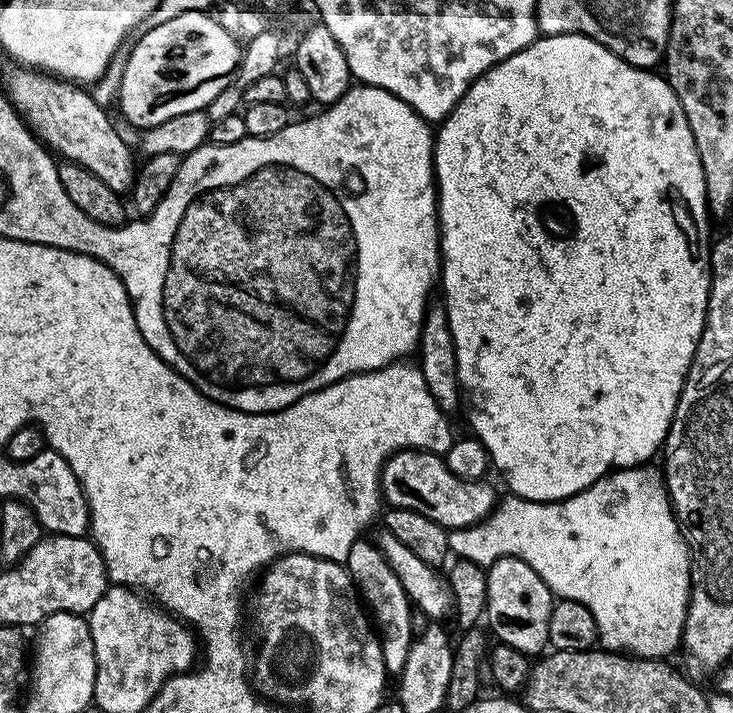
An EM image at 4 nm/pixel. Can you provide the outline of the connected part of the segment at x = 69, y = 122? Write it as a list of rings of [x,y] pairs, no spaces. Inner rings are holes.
[[[12,66],[4,76],[4,84],[21,117],[57,157],[64,156],[60,158],[67,163],[90,170],[90,174],[102,178],[110,190],[124,194],[132,188],[138,173],[137,161],[132,161],[127,142],[104,113],[103,106],[88,93],[91,91],[23,66]]]

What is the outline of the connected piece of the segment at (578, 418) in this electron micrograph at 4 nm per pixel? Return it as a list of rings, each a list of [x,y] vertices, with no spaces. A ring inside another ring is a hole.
[[[562,34],[561,36],[541,35],[526,50],[518,50],[510,58],[495,64],[486,70],[466,90],[466,94],[453,106],[447,120],[439,125],[434,136],[434,167],[436,170],[436,217],[440,220],[440,271],[439,283],[444,283],[442,303],[448,315],[450,334],[454,334],[456,347],[456,373],[461,378],[468,378],[472,372],[472,364],[484,364],[480,368],[480,376],[472,380],[472,428],[475,439],[484,443],[488,451],[490,464],[504,475],[508,483],[507,491],[514,496],[527,500],[551,502],[564,500],[567,496],[586,490],[595,482],[613,470],[634,468],[647,465],[652,455],[661,451],[664,439],[668,437],[668,427],[676,414],[676,403],[680,400],[680,392],[684,389],[684,379],[688,376],[688,367],[696,353],[696,344],[704,329],[704,320],[708,316],[708,295],[712,285],[710,270],[710,239],[708,240],[708,195],[706,194],[706,178],[702,168],[702,158],[698,154],[698,146],[694,146],[694,134],[690,134],[690,122],[686,122],[686,114],[682,110],[682,102],[678,102],[678,94],[670,87],[663,75],[655,76],[655,71],[647,68],[636,68],[626,62],[618,54],[614,54],[606,46],[594,42],[582,34]]]

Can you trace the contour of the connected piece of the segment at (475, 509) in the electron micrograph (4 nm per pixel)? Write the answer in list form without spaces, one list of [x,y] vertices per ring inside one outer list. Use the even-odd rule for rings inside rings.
[[[415,448],[395,452],[384,462],[380,470],[380,494],[388,508],[414,510],[426,514],[445,530],[469,528],[479,520],[485,520],[498,503],[498,495],[488,485],[487,479],[463,480],[448,469],[448,461],[443,455]]]

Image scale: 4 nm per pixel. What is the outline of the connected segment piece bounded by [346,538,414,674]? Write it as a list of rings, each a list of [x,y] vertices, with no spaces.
[[[364,538],[358,539],[354,542],[354,546],[350,546],[350,554],[348,555],[346,561],[346,567],[348,569],[348,573],[350,573],[352,576],[352,583],[356,585],[359,595],[362,597],[363,603],[367,605],[367,607],[370,609],[371,615],[374,617],[374,620],[374,615],[376,615],[376,620],[378,623],[380,623],[380,628],[378,627],[378,635],[380,638],[380,649],[382,650],[382,658],[384,659],[385,673],[399,674],[399,672],[402,670],[402,666],[404,665],[405,656],[408,653],[409,646],[412,644],[414,639],[414,631],[412,632],[412,616],[414,617],[414,608],[409,601],[408,595],[406,594],[406,590],[402,590],[402,582],[400,581],[400,579],[398,579],[398,577],[396,577],[396,575],[394,574],[394,570],[386,562],[386,558],[384,557],[384,555],[380,553],[380,549],[376,547],[375,543],[368,541],[367,544],[366,540],[367,539]]]

